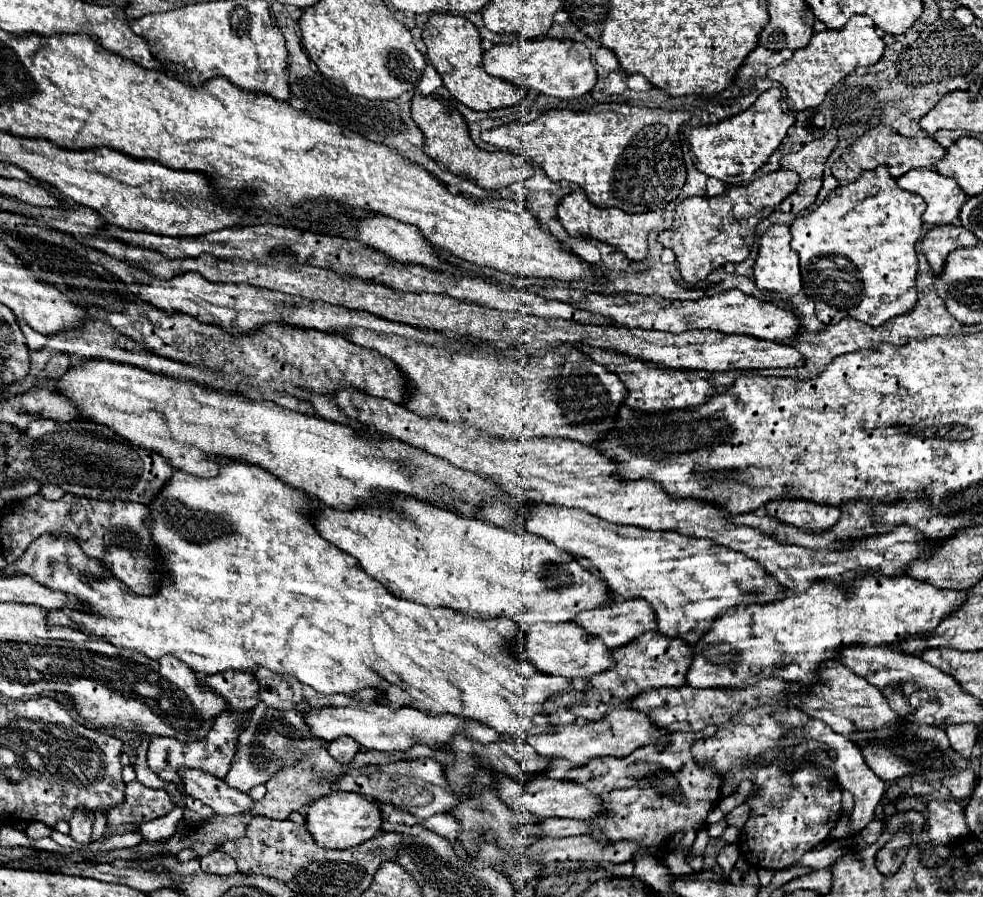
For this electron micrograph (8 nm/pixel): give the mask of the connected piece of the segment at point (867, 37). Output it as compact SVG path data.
M851 15L845 29L827 29L823 33L815 33L807 47L797 49L791 61L769 69L767 77L777 81L787 91L785 103L791 111L805 111L817 107L825 99L827 91L857 67L875 65L883 55L883 47L883 39L875 33L873 19L867 15Z

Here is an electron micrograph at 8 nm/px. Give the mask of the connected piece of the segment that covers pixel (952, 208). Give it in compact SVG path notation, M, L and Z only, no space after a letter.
M909 169L897 179L897 185L925 199L927 209L921 219L929 225L953 223L959 217L961 205L967 201L955 179L943 177L935 169Z

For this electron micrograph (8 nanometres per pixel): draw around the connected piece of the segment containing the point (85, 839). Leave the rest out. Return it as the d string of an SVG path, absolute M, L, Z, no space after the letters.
M77 811L77 815L73 815L73 819L69 821L69 835L73 841L77 841L79 845L87 847L91 845L91 827L93 827L93 817L89 815L81 815L81 811Z

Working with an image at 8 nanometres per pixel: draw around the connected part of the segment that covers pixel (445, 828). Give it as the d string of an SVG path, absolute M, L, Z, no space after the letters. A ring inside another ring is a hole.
M439 813L439 815L433 815L433 817L425 819L423 827L427 827L429 831L433 831L433 833L437 833L437 835L449 839L449 841L457 839L459 837L457 833L463 829L459 819L457 817L453 819L453 815L449 815L449 813Z

